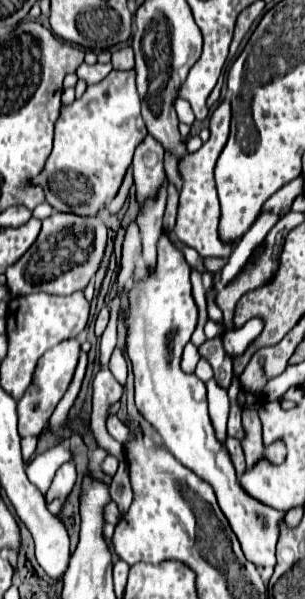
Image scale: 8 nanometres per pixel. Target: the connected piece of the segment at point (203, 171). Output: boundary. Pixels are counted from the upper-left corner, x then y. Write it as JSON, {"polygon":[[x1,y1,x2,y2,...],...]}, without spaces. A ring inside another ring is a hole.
{"polygon":[[223,100,211,116,209,140,195,154,189,154,183,162,179,162,179,172,183,176,183,190,179,196,179,214,177,214,177,224,173,232,183,244,195,248,201,258,209,258,209,256,229,258,231,254,231,246,221,244,219,234,217,234,219,196,217,196,215,178,213,178,215,162,229,138,229,122,231,122,231,106,229,106,229,100]]}

